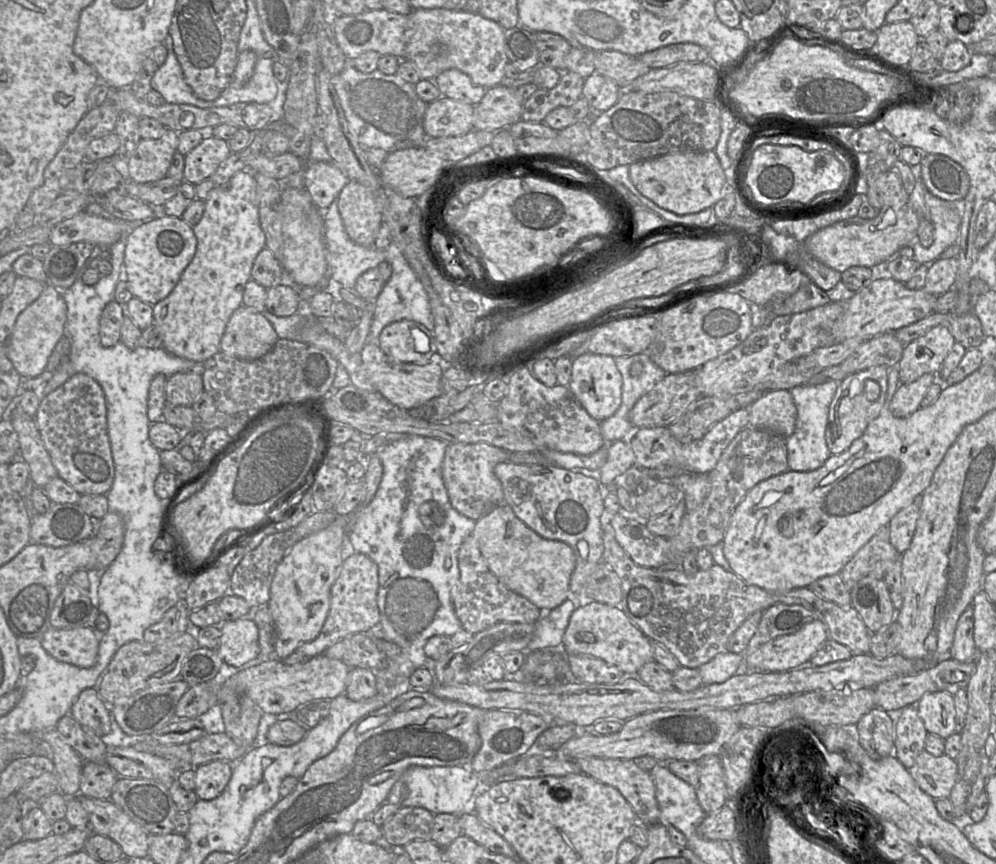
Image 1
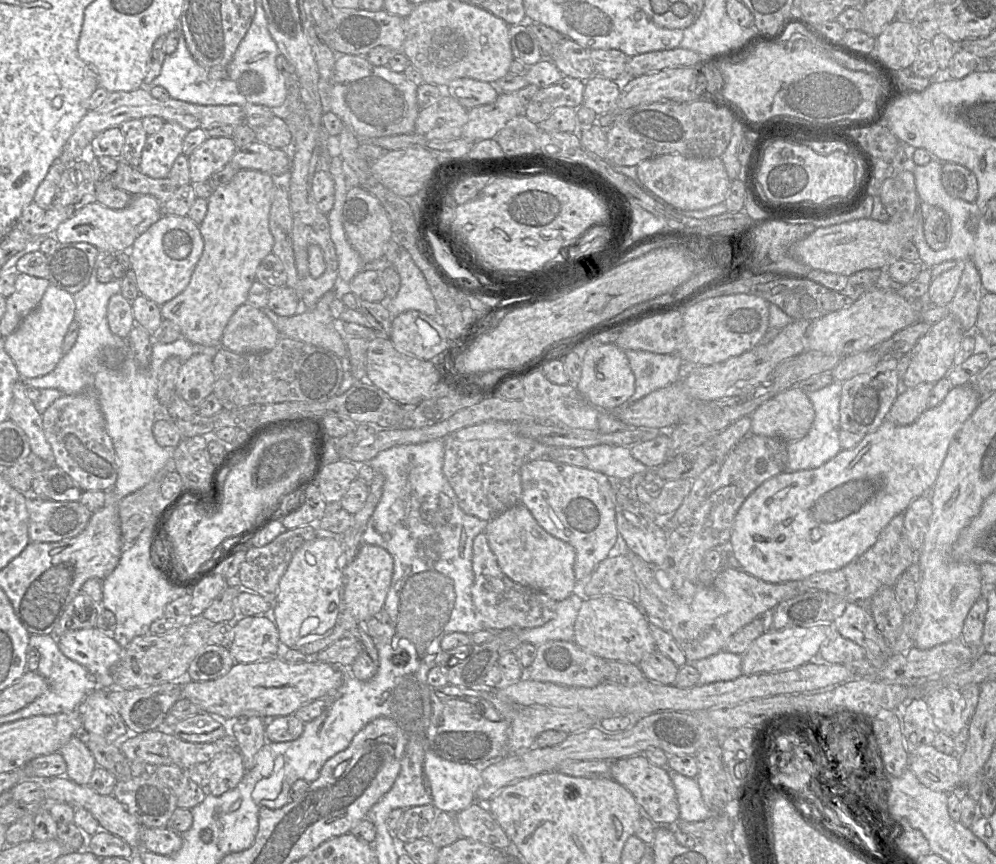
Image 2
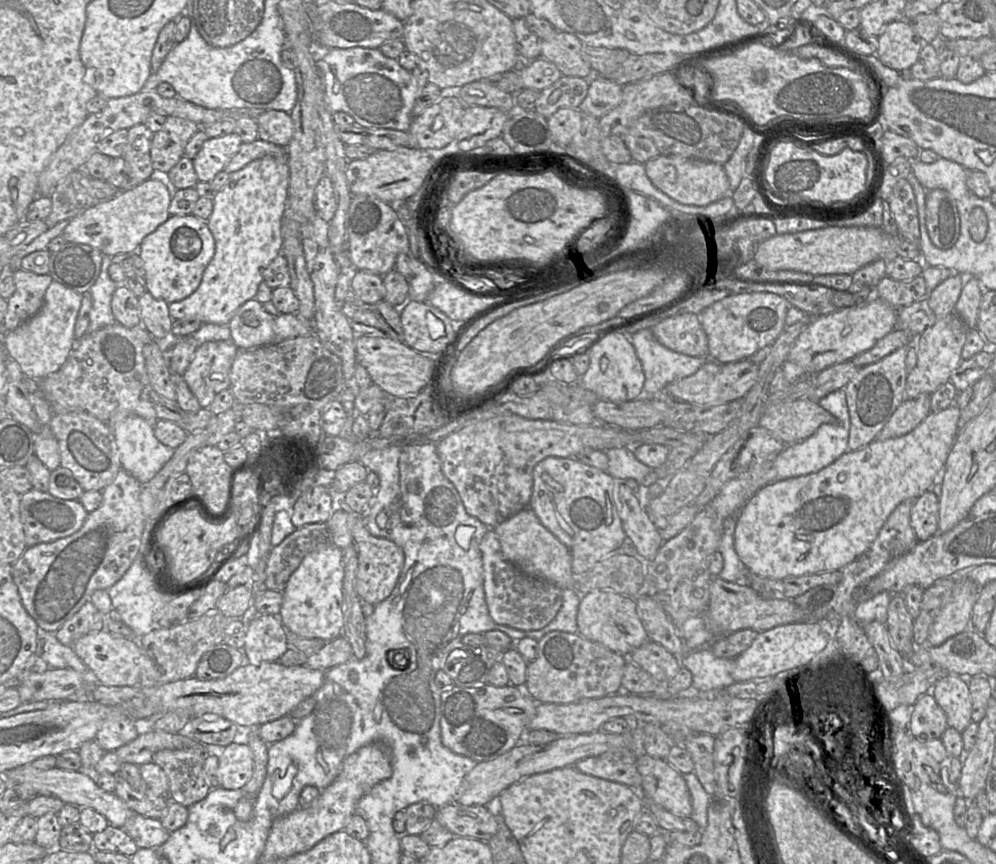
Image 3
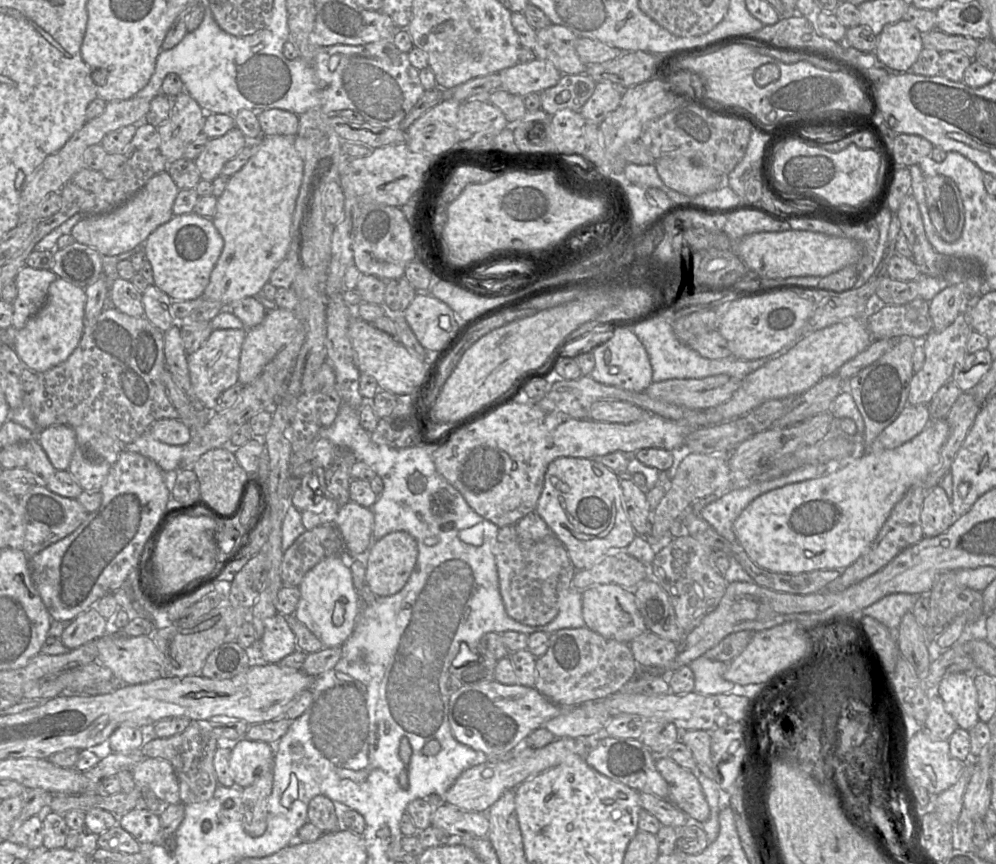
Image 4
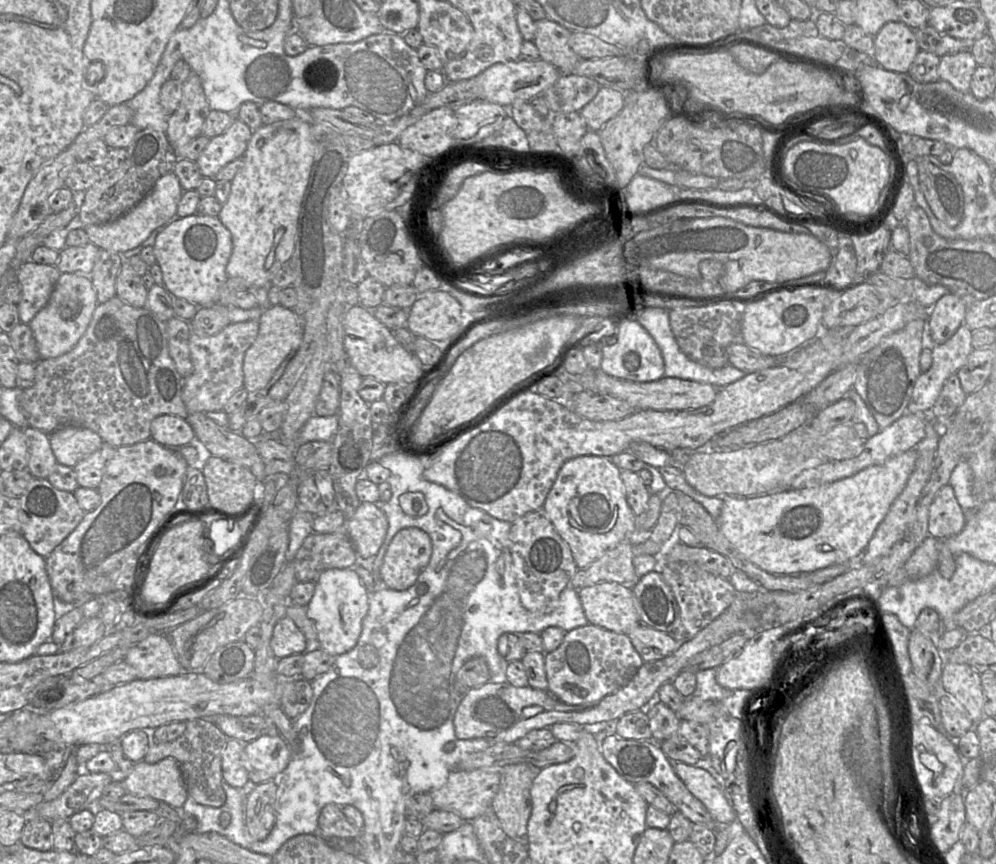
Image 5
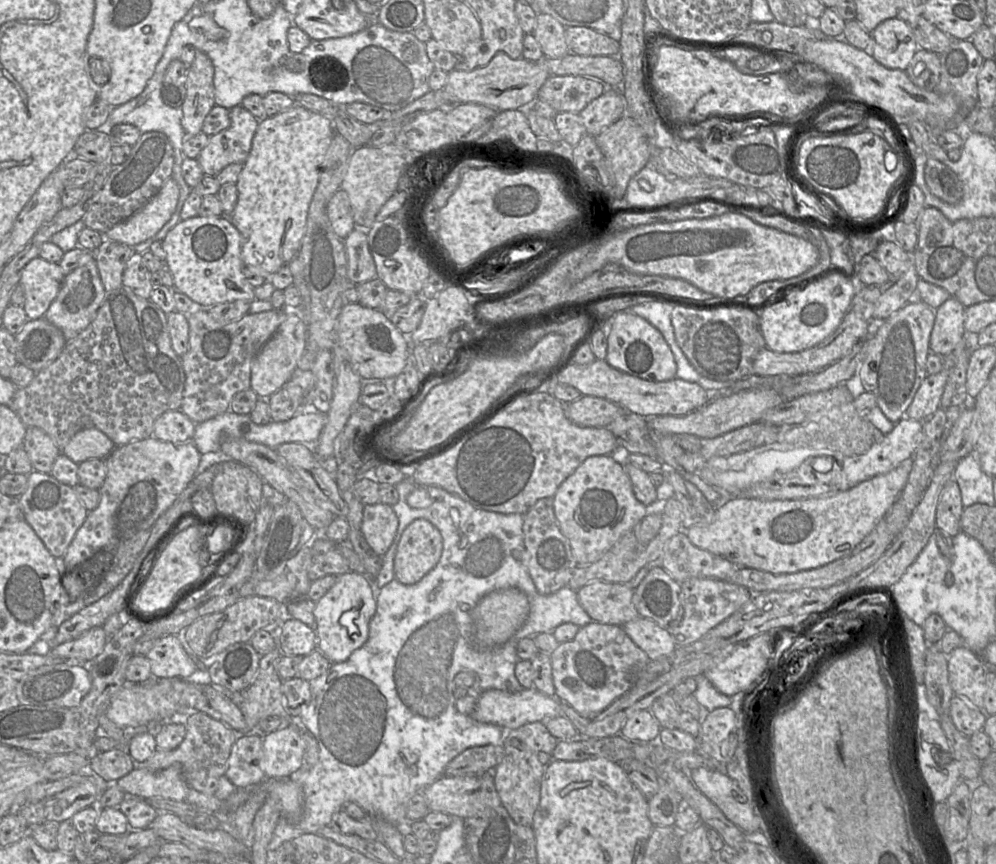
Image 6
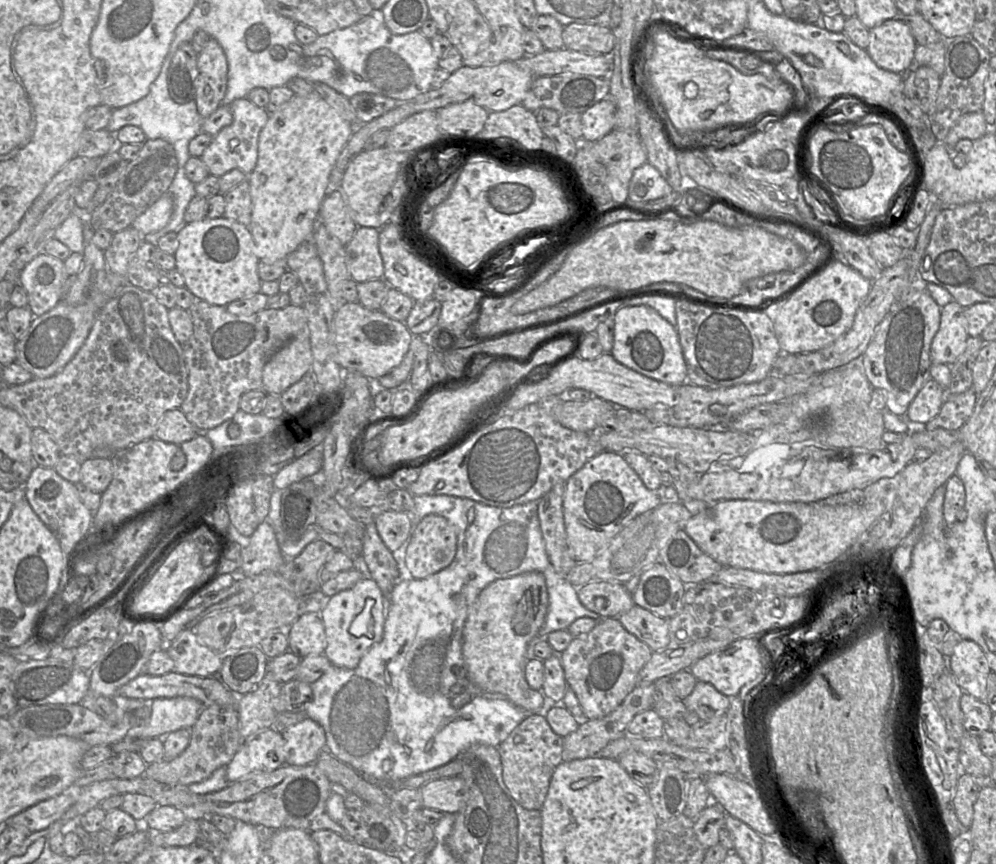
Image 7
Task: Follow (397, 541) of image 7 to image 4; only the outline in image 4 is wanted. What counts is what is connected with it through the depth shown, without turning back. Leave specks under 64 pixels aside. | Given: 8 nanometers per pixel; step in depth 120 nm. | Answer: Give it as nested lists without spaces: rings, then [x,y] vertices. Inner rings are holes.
[[[349,501],[339,508],[334,523],[344,539],[348,561],[370,549],[374,528],[371,508]]]

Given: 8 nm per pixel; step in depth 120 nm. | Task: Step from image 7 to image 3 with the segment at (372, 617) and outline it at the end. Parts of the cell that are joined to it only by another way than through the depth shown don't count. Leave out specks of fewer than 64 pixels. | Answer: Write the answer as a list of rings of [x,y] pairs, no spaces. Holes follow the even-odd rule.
[[[324,544],[307,554],[299,567],[292,573],[286,583],[279,619],[283,626],[304,638],[318,638],[325,642],[332,641],[342,635],[343,614],[343,550],[334,544]]]

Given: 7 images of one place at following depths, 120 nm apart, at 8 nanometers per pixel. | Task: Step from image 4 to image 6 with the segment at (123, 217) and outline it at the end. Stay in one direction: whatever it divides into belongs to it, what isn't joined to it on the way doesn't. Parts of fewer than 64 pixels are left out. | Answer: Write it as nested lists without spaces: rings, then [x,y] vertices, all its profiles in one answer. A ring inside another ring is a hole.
[[[170,177],[142,209],[103,233],[104,238],[130,247],[148,240],[171,219],[176,210],[179,195],[179,185]]]

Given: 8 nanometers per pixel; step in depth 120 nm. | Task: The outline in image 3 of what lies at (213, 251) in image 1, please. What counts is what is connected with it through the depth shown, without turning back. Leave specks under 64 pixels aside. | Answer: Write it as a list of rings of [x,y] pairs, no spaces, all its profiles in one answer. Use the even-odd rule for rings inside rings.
[[[265,156],[261,159],[257,159],[243,167],[242,169],[229,174],[229,179],[221,190],[215,192],[213,195],[213,211],[211,216],[207,220],[208,227],[215,240],[215,254],[206,267],[201,283],[199,287],[187,298],[173,302],[169,304],[169,314],[172,319],[197,319],[203,324],[212,323],[217,325],[228,325],[231,318],[237,312],[237,310],[248,300],[254,299],[257,293],[258,287],[263,280],[263,272],[269,266],[269,264],[280,254],[282,254],[282,219],[285,211],[285,204],[288,197],[290,170],[286,162],[277,161],[272,156]]]

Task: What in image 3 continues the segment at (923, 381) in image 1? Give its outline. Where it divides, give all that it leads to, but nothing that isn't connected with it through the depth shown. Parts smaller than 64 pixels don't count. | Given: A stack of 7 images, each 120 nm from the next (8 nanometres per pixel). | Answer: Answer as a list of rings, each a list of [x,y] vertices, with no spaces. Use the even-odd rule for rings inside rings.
[[[930,394],[905,398],[897,407],[875,440],[900,437],[916,428],[931,412]]]

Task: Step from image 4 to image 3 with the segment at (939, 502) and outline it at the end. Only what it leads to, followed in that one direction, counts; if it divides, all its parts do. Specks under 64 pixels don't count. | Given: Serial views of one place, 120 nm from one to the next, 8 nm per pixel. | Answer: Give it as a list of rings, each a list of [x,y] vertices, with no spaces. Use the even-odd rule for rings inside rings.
[[[927,490],[913,501],[910,522],[920,542],[938,533],[939,500],[938,495]]]

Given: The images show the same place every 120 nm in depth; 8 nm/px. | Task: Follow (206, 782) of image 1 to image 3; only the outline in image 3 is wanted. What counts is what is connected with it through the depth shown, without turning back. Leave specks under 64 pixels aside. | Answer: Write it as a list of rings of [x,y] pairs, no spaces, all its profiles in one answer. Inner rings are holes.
[[[232,742],[217,749],[220,787],[239,789],[251,779],[254,769],[253,753],[248,744]]]

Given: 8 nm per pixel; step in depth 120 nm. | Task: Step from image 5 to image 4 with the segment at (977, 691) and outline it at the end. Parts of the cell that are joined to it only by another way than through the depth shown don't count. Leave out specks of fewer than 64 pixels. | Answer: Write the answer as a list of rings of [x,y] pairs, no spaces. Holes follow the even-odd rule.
[[[956,672],[944,677],[934,691],[957,726],[970,730],[978,721],[974,674]]]

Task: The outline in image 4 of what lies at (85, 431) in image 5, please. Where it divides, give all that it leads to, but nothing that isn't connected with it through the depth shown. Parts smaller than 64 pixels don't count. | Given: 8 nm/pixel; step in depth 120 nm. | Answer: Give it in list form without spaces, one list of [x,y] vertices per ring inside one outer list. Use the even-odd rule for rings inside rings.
[[[53,425],[41,429],[37,440],[56,470],[68,470],[76,447],[76,434],[73,427]]]

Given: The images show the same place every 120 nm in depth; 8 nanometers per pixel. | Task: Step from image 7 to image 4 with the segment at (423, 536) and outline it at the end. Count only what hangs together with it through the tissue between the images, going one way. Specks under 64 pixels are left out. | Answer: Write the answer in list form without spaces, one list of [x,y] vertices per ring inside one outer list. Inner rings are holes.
[[[392,532],[374,542],[365,565],[365,582],[377,597],[392,596],[399,592],[409,579],[418,557],[416,540],[407,532]]]

